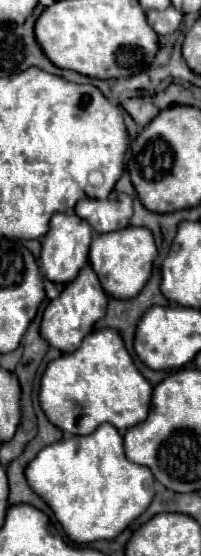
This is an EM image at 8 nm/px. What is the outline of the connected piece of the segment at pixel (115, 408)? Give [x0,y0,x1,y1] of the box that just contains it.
[39,328,153,436]

